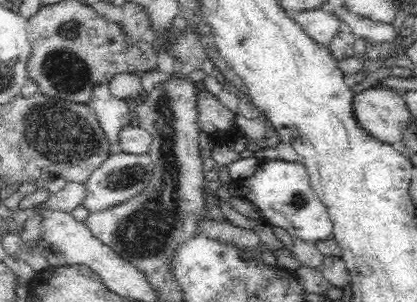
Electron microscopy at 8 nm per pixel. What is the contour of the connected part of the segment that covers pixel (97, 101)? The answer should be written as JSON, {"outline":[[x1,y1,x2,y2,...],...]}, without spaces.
{"outline":[[99,83,91,92,88,108,99,119,100,128,104,130,104,134,109,139,112,155,118,148,119,132,124,127,130,126,130,111,126,103,112,95,109,84]]}

